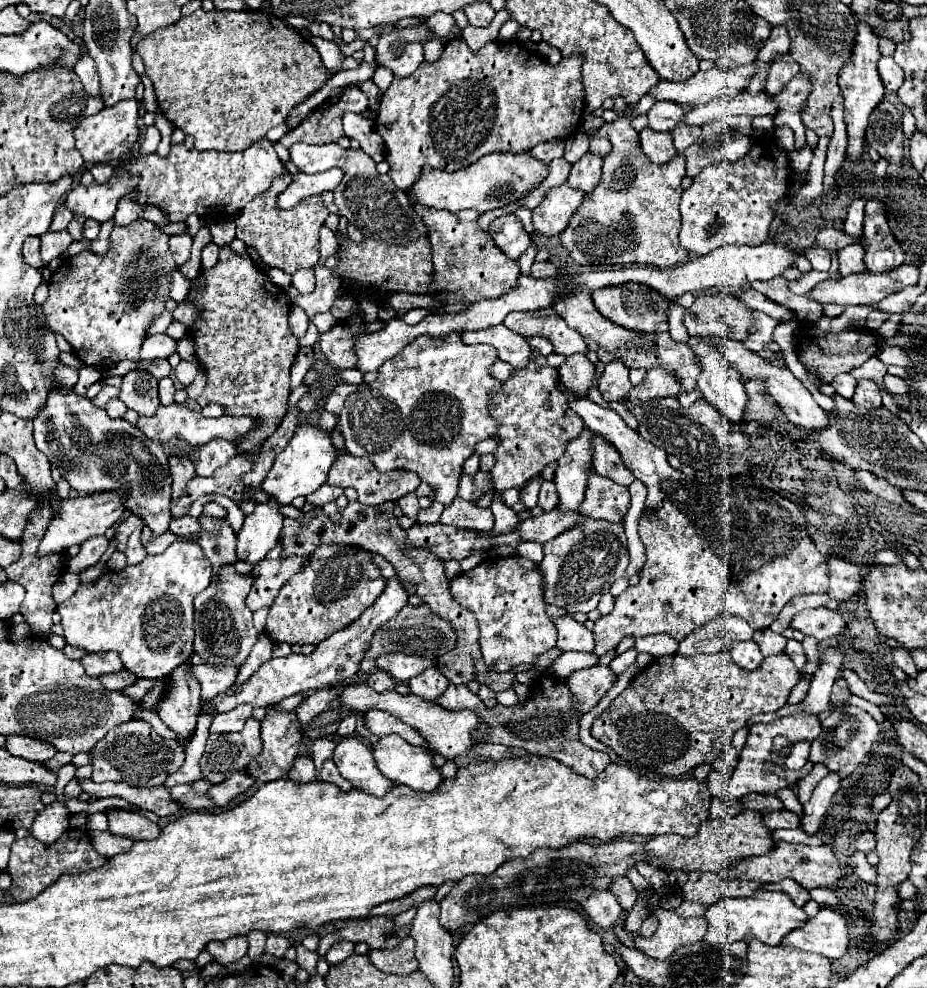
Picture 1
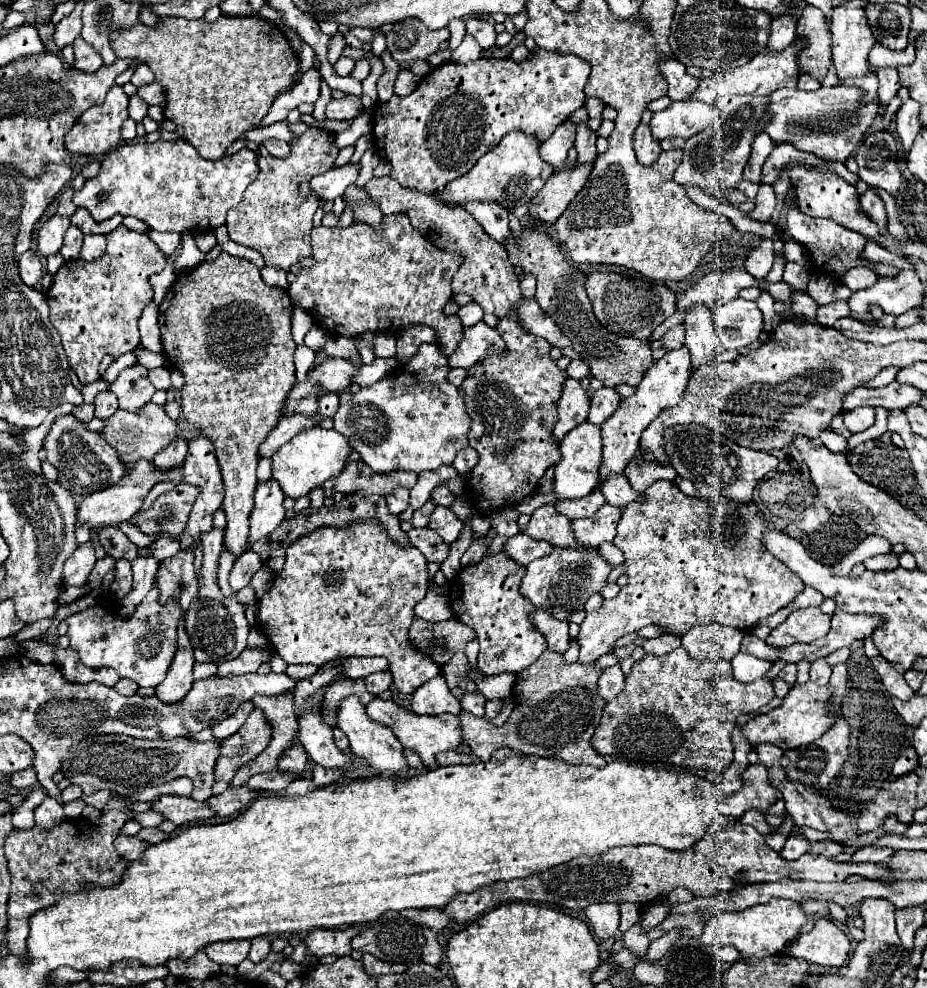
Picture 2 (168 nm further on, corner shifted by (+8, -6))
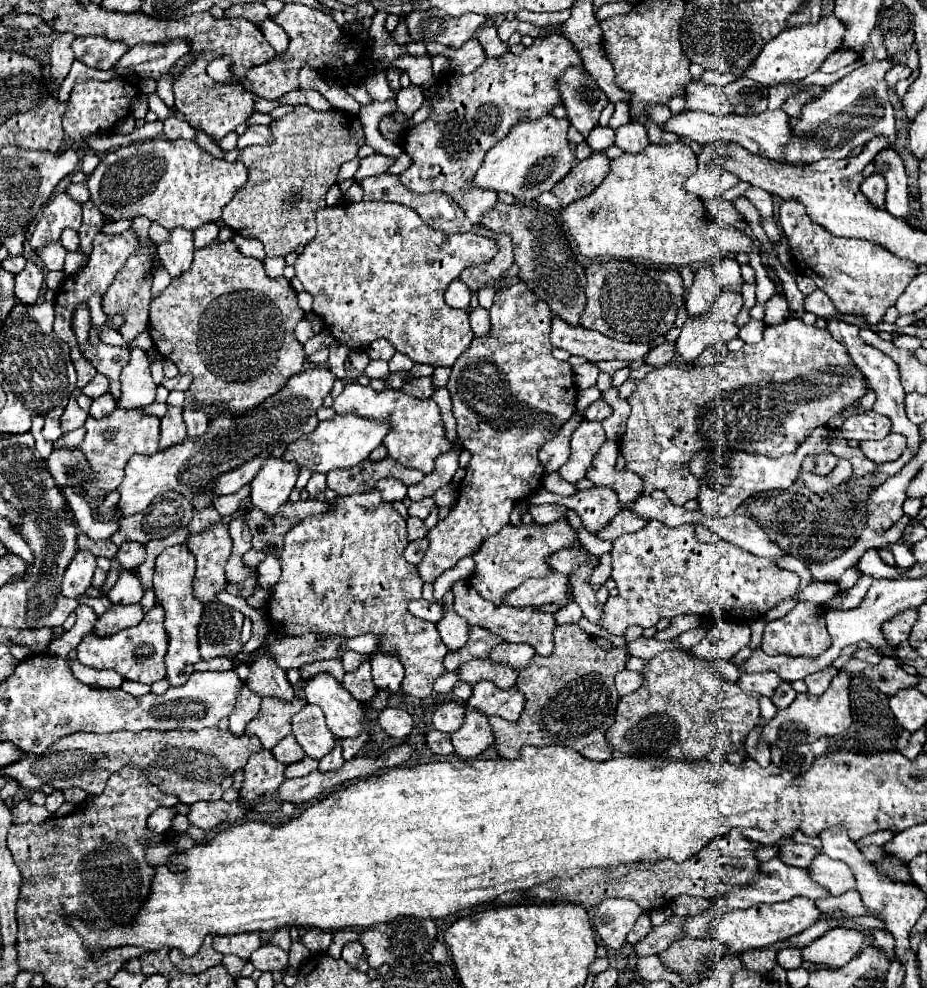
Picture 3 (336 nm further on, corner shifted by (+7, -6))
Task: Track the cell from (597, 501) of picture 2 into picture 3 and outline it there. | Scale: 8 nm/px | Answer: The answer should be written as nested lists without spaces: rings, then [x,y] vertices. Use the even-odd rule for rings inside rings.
[[[530,505],[528,513],[532,515],[534,523],[540,523],[540,525],[554,523],[556,519],[566,517],[566,509],[562,505]]]

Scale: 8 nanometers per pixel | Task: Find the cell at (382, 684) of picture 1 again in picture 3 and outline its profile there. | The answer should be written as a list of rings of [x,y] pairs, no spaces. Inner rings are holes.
[[[376,653],[372,655],[372,677],[378,689],[396,693],[400,691],[400,685],[404,679],[404,667],[396,655]]]

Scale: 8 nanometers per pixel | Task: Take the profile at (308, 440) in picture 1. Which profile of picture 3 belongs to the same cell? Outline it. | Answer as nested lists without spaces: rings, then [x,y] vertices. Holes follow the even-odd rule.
[[[336,415],[330,421],[320,421],[312,433],[302,435],[296,443],[292,443],[290,447],[296,449],[286,449],[284,459],[292,459],[300,467],[308,467],[312,473],[328,473],[338,467],[354,467],[382,443],[388,431],[390,423],[386,419],[376,421],[354,415]]]

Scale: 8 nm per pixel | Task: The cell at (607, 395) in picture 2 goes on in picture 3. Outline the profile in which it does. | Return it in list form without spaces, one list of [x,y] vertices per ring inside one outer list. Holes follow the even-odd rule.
[[[598,399],[592,405],[588,405],[588,409],[584,411],[584,417],[588,421],[604,421],[608,415],[612,415],[612,407],[606,401],[602,401],[602,399]]]

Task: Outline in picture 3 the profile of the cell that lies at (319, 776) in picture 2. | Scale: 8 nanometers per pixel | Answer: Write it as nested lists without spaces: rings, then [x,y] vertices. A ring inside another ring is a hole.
[[[336,741],[334,749],[320,759],[320,771],[336,771],[338,767],[342,767],[344,759],[342,759],[342,743]]]

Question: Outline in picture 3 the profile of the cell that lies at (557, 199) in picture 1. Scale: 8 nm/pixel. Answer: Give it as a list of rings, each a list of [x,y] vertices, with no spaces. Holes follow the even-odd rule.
[[[592,153],[588,159],[580,161],[568,177],[564,177],[558,185],[554,185],[552,193],[562,201],[566,207],[568,203],[594,193],[606,175],[610,173],[610,159],[602,153]]]

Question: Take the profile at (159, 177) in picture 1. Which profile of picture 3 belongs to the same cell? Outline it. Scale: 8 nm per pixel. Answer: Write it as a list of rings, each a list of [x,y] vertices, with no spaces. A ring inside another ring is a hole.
[[[148,139],[136,141],[128,147],[118,147],[108,151],[96,171],[88,177],[90,201],[100,209],[102,215],[110,215],[112,221],[120,219],[134,219],[134,217],[148,217],[150,221],[160,223],[168,231],[176,227],[196,229],[204,223],[214,223],[220,219],[220,211],[226,203],[230,203],[232,195],[246,183],[246,167],[240,161],[228,163],[224,159],[212,157],[204,151],[196,141],[166,141],[166,139]]]

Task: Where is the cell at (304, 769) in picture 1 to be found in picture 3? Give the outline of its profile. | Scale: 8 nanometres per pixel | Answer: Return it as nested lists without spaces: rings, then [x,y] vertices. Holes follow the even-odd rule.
[[[294,735],[284,737],[284,739],[272,749],[272,753],[274,753],[274,757],[276,757],[278,761],[282,761],[282,763],[286,763],[286,765],[304,759],[304,751],[302,751],[302,747],[296,743]]]

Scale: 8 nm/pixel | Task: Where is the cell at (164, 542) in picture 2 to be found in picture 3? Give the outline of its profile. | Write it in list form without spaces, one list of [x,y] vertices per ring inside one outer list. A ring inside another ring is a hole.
[[[122,543],[118,547],[118,555],[116,555],[116,561],[122,569],[134,569],[138,565],[144,563],[144,555],[146,555],[146,549],[144,545],[140,543]]]

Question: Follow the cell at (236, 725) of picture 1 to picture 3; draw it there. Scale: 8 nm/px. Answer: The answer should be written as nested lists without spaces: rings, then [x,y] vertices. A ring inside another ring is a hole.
[[[246,685],[242,687],[242,691],[238,693],[238,701],[236,701],[236,707],[234,711],[230,713],[230,729],[236,733],[236,735],[242,735],[246,725],[258,715],[260,711],[260,697],[250,691]]]

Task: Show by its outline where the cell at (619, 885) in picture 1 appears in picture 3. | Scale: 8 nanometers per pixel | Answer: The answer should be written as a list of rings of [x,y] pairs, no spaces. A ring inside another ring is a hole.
[[[642,915],[642,919],[638,919],[638,925],[634,925],[634,929],[630,931],[628,935],[628,943],[636,945],[640,939],[644,939],[652,929],[652,923],[650,923],[650,917],[648,915]]]

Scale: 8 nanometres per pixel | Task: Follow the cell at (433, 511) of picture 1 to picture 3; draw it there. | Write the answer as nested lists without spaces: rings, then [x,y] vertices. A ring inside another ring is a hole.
[[[410,517],[406,523],[408,523],[408,525],[406,525],[408,541],[416,541],[418,537],[426,537],[426,535],[428,535],[428,529],[426,529],[426,525],[424,525],[422,519],[412,519],[412,517]]]

